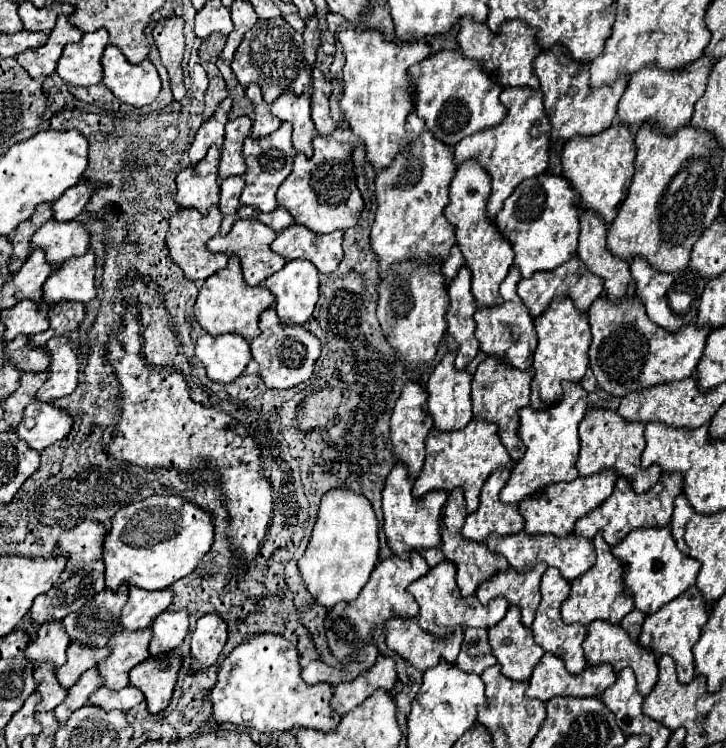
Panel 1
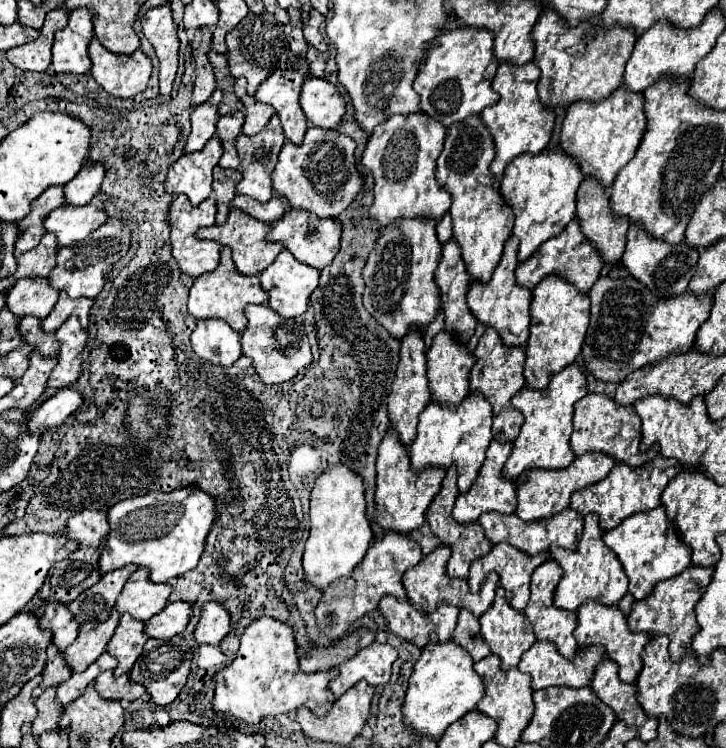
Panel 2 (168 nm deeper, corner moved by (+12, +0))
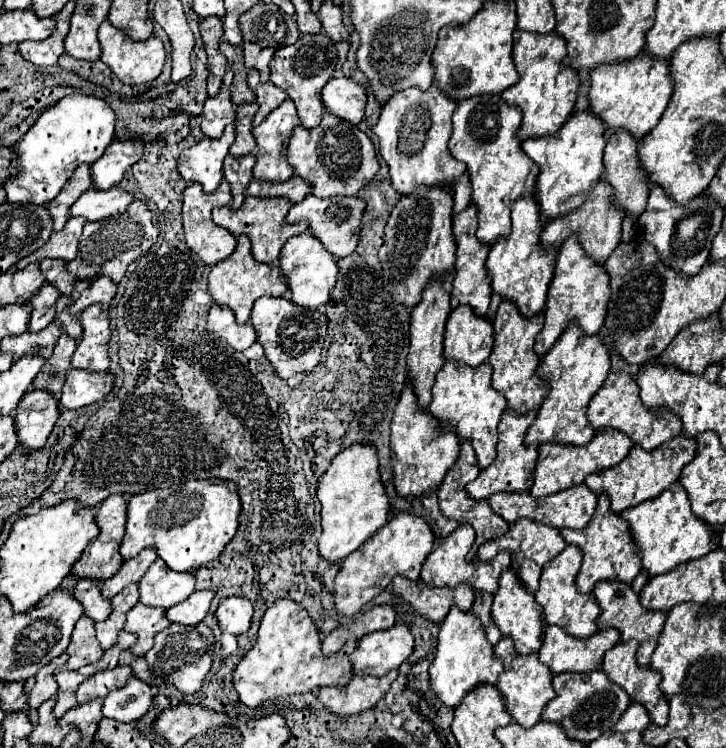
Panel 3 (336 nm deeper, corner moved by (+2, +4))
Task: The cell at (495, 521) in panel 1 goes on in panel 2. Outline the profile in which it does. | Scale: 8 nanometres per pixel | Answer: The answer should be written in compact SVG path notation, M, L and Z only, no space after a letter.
M498 441L490 443L490 447L486 451L486 461L480 467L478 477L472 483L470 491L464 495L458 495L458 499L456 499L456 505L452 511L452 517L456 519L456 523L468 525L468 523L478 521L478 517L482 513L492 513L492 511L500 513L500 515L512 515L516 511L516 485L514 485L514 481L508 481L502 477L502 467L508 461L510 449L512 449L512 443L498 443Z

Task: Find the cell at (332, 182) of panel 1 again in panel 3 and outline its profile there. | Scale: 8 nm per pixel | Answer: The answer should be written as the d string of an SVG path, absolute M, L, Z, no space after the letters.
M328 111L322 115L318 127L304 129L298 125L294 129L288 147L288 161L294 167L294 173L312 185L316 197L356 195L380 169L372 141L356 125L338 119Z

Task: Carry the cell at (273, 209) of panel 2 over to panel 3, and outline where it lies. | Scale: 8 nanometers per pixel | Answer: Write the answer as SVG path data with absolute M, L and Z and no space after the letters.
M298 175L290 177L286 183L256 183L258 179L252 179L248 185L248 193L254 197L288 197L292 203L302 201L310 193L310 185L304 183L304 179L298 179Z

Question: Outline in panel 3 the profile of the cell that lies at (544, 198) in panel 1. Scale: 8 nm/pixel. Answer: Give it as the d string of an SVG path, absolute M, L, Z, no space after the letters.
M590 109L572 113L564 127L560 127L554 135L522 141L524 153L540 167L540 175L536 181L536 201L540 205L540 213L546 219L566 215L584 203L588 193L600 181L598 175L602 175L604 147L606 127L602 127L602 123L598 123L598 119L590 115Z

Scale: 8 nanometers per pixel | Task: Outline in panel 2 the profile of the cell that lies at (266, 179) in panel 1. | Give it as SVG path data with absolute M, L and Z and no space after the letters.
M274 115L268 123L268 127L264 131L260 131L258 135L246 137L246 135L238 135L236 137L236 149L238 149L238 157L240 157L240 173L242 173L242 181L236 185L236 193L240 195L248 195L260 203L266 203L272 197L272 179L270 173L274 171L276 163L278 163L278 153L280 147L284 145L286 137L282 133L280 127L280 119Z

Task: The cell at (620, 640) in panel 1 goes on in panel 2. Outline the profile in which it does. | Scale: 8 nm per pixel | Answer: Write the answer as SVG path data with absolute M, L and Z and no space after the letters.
M584 603L578 611L578 627L574 629L574 637L580 647L602 645L606 649L606 657L620 665L620 679L624 683L636 683L642 669L642 651L648 643L648 635L632 633L626 625L626 617L618 607L604 607L600 603Z

